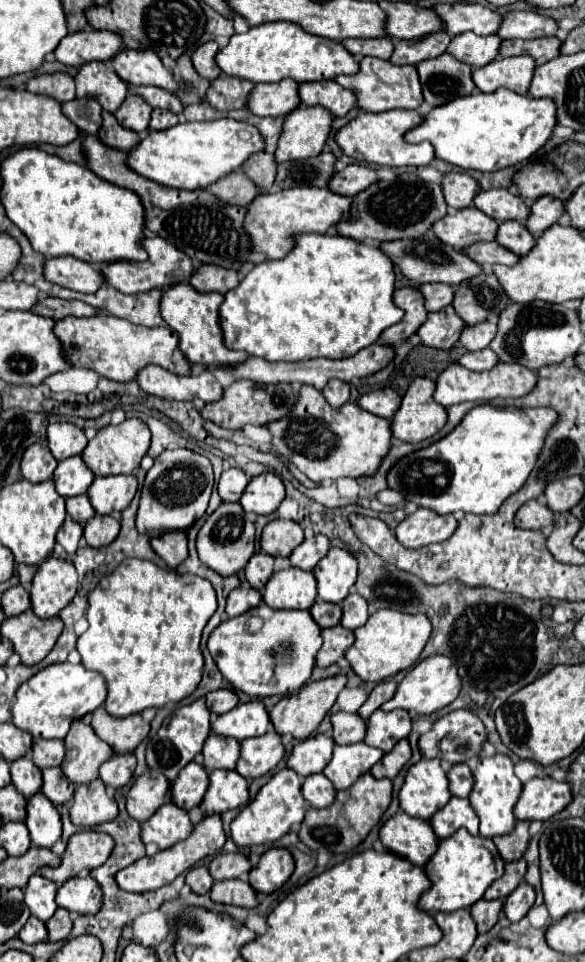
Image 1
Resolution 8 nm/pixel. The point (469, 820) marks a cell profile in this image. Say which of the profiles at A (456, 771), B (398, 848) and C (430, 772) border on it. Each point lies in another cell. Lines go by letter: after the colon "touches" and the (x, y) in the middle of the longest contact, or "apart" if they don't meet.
A: touches (459, 796)
B: touches (433, 830)
C: touches (440, 808)

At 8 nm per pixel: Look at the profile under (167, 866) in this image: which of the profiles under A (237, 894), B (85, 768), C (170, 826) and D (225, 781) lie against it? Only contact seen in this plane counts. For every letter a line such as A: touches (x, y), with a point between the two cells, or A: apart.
A: apart
B: apart
C: touches (178, 841)
D: touches (213, 813)

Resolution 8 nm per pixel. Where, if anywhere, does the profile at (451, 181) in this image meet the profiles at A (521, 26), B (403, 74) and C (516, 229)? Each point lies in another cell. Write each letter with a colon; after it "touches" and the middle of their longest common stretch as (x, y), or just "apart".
A: apart
B: apart
C: apart

